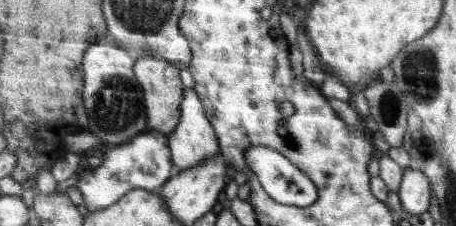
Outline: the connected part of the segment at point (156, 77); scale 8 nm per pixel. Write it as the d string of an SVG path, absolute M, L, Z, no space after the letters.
M142 56L138 58L134 67L138 75L138 82L142 84L145 93L145 105L149 109L150 129L169 135L177 129L180 123L180 102L182 102L182 82L176 78L180 74L177 65L163 60L160 57Z

